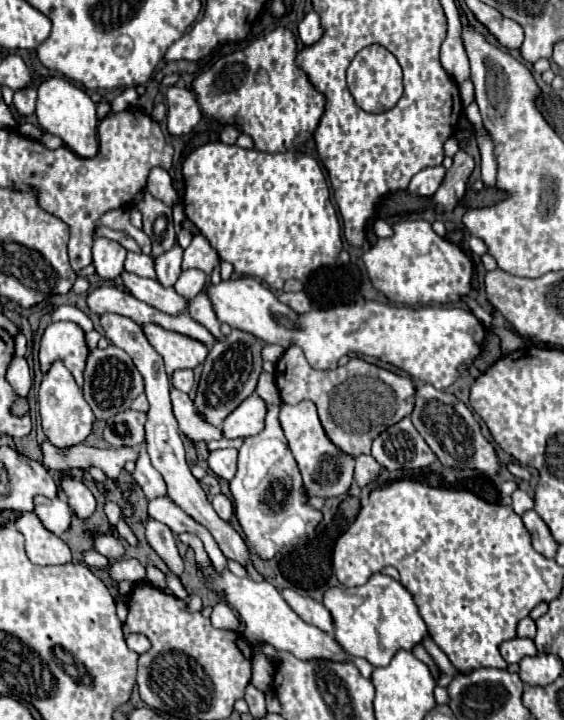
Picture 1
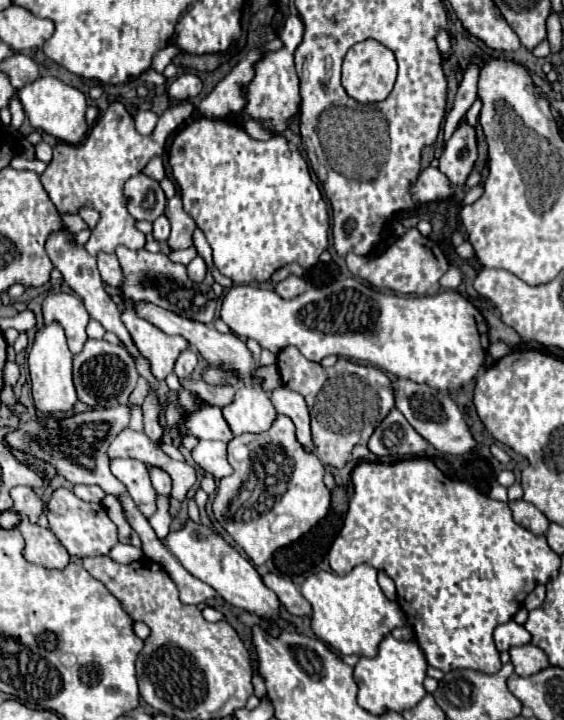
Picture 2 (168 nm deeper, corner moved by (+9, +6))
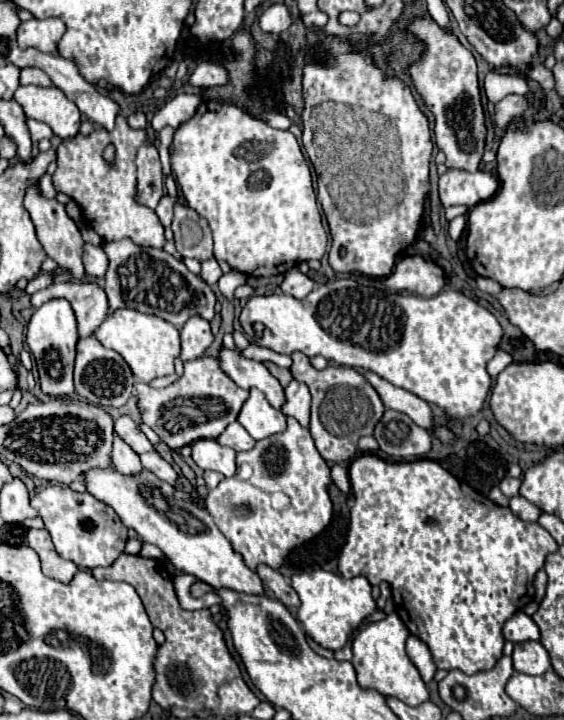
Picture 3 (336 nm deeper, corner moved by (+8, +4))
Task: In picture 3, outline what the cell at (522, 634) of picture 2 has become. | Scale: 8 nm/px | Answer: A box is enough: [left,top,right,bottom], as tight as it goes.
[502,611,540,643]

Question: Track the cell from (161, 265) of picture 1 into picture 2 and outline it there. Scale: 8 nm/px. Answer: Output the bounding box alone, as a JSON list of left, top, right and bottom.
[153,215,169,243]

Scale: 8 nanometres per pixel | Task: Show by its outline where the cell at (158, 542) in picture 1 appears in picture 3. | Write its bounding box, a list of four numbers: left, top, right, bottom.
[112,433,142,475]

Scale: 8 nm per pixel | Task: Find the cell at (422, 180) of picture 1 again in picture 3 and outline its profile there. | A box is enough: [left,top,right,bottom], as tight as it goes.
[438,169,500,207]

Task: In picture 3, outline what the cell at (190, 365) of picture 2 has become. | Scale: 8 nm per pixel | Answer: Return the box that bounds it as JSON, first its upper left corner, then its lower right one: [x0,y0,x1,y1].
[180,317,214,361]

